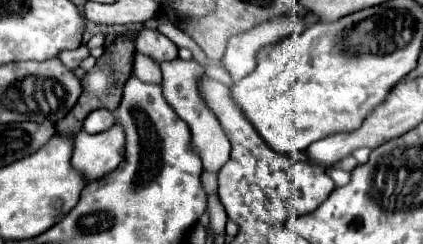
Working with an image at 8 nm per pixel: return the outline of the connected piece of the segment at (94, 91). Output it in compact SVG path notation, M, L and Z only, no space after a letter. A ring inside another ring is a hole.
M123 34L123 36L117 36L113 40L113 44L109 44L103 52L101 58L97 58L97 64L81 78L81 98L77 100L77 104L73 106L73 110L61 120L57 122L57 132L61 134L77 134L81 130L81 124L83 120L87 118L89 112L97 110L97 108L107 108L107 110L115 110L123 98L123 86L125 82L131 78L133 74L133 56L135 56L135 36L137 34Z

